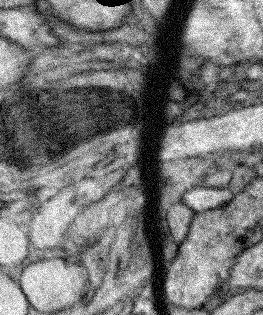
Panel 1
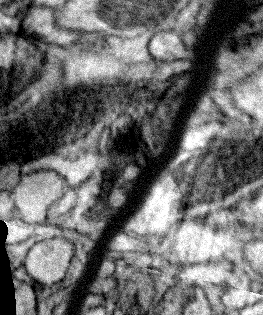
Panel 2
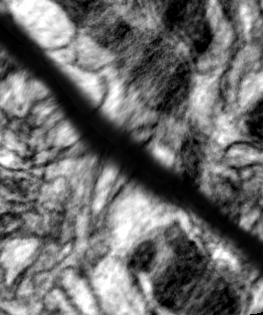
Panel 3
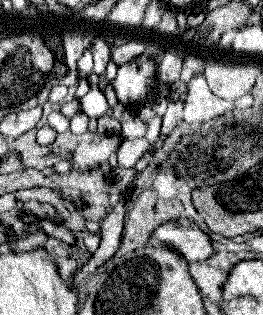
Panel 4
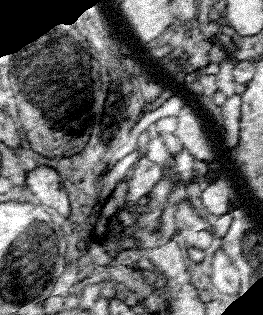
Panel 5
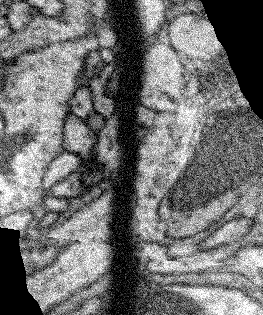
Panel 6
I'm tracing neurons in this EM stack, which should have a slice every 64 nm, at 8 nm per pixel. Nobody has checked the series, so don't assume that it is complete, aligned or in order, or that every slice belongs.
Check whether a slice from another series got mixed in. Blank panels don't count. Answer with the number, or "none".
none

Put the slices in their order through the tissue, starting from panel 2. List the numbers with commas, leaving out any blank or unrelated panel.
2, 3, 4, 5, 6, 1

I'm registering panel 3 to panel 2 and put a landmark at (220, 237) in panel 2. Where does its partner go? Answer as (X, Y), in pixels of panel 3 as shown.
(126, 309)

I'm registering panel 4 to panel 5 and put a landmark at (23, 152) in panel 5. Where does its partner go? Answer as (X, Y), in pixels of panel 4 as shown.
(224, 244)

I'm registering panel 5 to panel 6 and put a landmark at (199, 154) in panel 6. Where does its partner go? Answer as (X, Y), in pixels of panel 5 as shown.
(90, 87)

